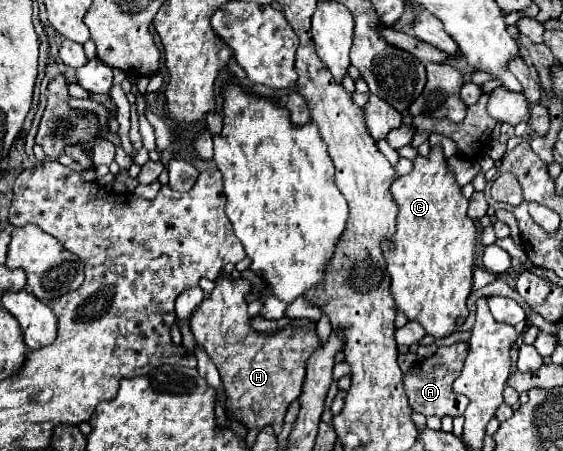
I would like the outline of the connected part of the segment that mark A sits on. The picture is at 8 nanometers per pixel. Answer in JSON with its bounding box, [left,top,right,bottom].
[403,341,467,417]

